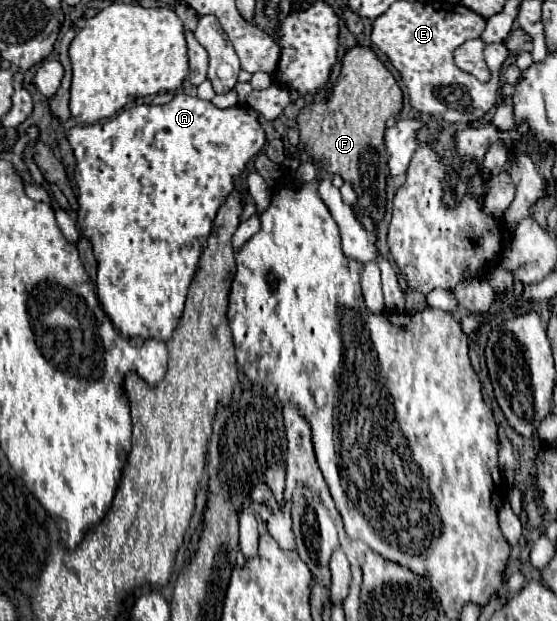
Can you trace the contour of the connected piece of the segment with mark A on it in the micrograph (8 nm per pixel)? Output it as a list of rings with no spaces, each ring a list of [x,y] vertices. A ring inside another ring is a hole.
[[[177,93],[165,105],[135,105],[131,109],[123,109],[113,119],[107,119],[107,121],[101,121],[95,125],[85,125],[85,127],[75,125],[69,129],[67,139],[69,139],[75,159],[77,159],[77,167],[75,167],[75,183],[79,189],[77,225],[79,225],[81,235],[93,243],[93,253],[95,253],[95,259],[99,265],[99,269],[97,269],[99,303],[123,337],[143,337],[143,339],[153,337],[153,339],[167,343],[173,335],[173,329],[177,327],[177,323],[181,319],[189,285],[195,277],[195,271],[199,267],[199,257],[201,257],[201,253],[207,245],[207,237],[213,229],[213,219],[215,219],[219,207],[223,205],[223,201],[227,199],[227,195],[231,193],[231,189],[235,189],[235,179],[245,171],[247,163],[265,145],[265,131],[257,121],[257,113],[245,105],[219,109],[211,101],[203,101],[203,99],[187,95],[187,93]]]

